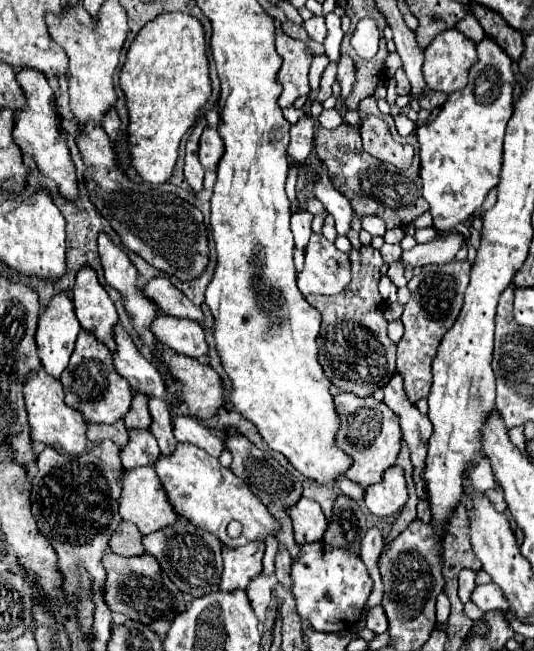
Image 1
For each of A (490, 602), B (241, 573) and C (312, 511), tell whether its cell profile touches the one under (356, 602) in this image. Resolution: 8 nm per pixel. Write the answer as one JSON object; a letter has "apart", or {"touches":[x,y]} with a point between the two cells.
{"A":"apart","B":"apart","C":{"touches":[311,542]}}

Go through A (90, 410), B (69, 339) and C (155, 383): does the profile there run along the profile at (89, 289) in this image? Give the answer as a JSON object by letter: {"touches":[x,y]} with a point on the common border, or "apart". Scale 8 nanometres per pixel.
{"A":{"touches":[98,339]},"B":{"touches":[75,312]},"C":{"touches":[114,337]}}

